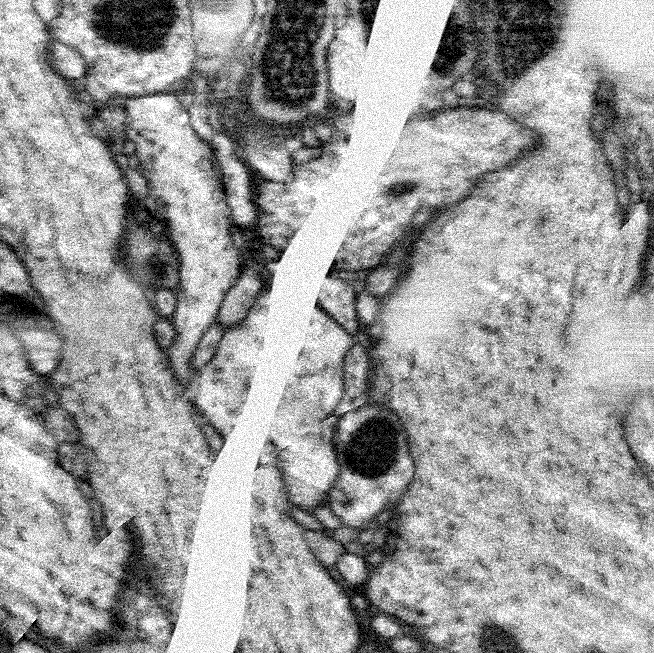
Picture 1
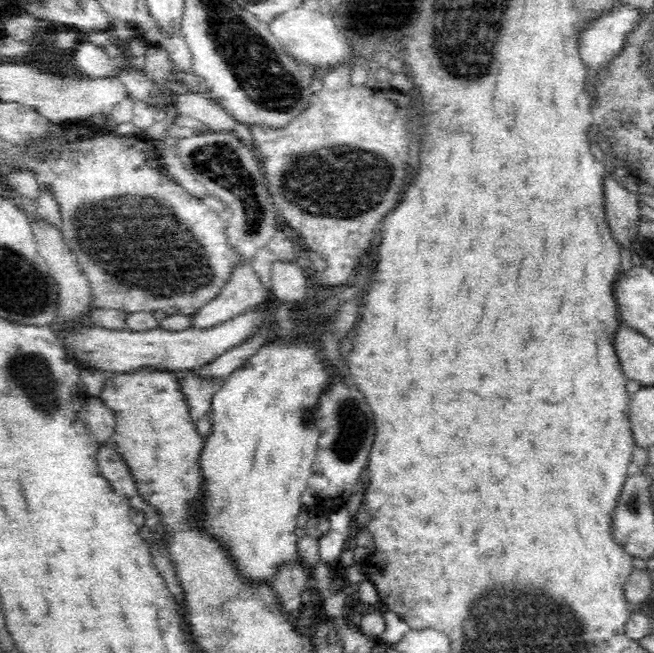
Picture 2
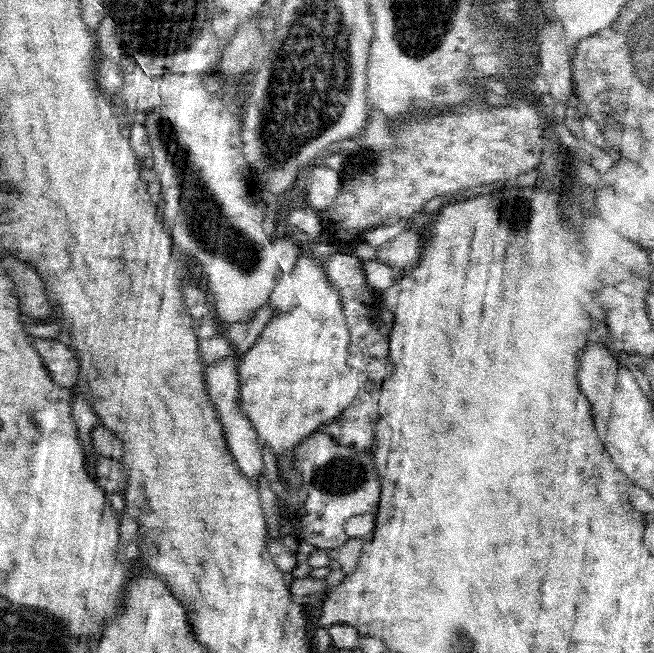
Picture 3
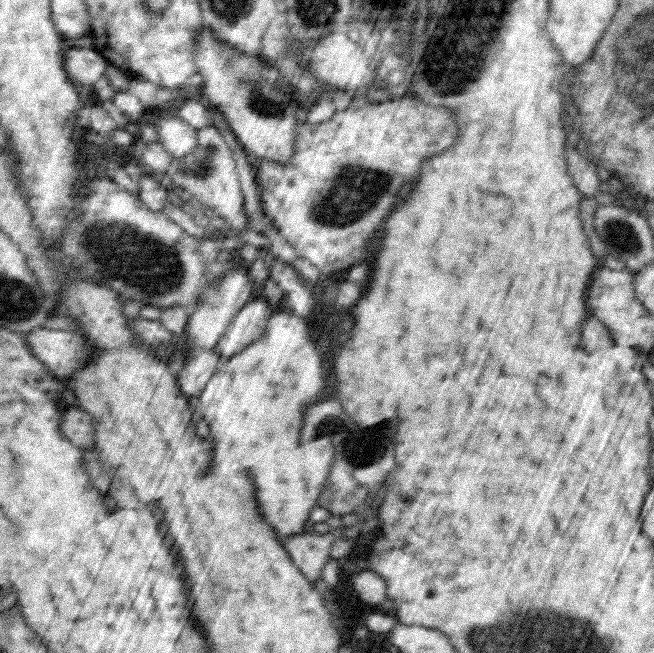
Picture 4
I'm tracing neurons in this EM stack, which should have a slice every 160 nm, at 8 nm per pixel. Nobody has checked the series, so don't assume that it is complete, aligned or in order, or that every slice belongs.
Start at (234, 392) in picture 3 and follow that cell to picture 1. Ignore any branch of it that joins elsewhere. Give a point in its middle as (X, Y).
(179, 172)

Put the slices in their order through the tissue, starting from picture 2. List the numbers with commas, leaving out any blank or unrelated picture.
2, 4, 1, 3

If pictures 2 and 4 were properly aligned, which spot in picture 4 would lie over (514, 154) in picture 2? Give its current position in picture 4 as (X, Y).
(496, 162)

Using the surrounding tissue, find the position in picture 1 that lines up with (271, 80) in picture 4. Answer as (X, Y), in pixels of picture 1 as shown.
(256, 75)

